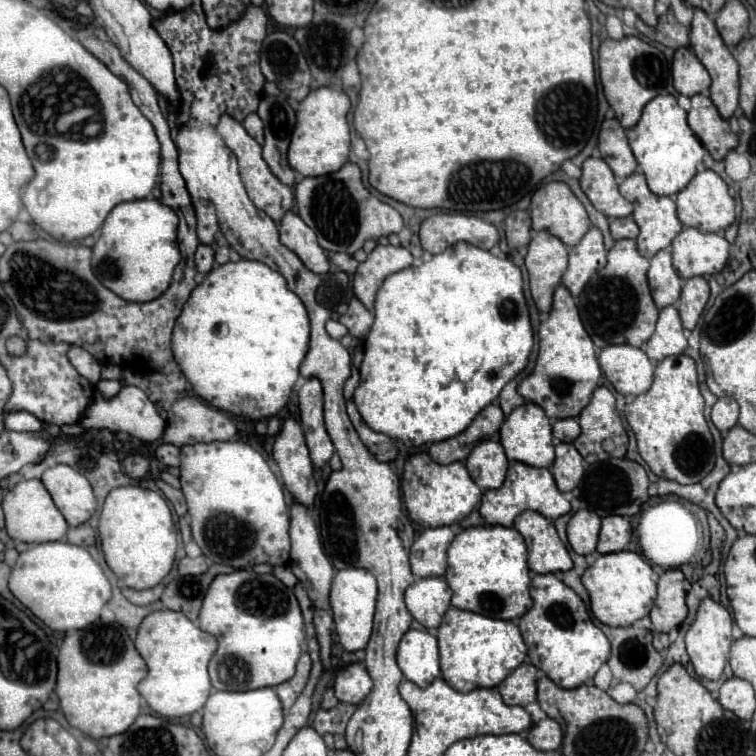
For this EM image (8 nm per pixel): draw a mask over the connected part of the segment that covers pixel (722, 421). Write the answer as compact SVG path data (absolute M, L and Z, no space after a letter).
M730 396L720 398L714 404L710 418L720 432L728 432L730 428L734 428L738 424L738 402Z

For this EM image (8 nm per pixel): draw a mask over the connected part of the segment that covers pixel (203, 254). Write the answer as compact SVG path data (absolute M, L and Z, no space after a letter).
M200 244L196 250L196 268L200 274L208 274L214 268L214 250L206 244Z

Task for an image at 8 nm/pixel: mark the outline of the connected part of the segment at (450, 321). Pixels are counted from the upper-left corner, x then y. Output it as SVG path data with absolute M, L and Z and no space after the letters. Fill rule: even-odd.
M458 242L454 246L448 246L442 254L436 254L430 262L424 262L420 266L410 266L406 270L400 270L398 274L390 274L390 278L386 278L386 282L380 286L376 294L376 306L374 306L374 324L364 340L360 386L354 392L354 404L360 416L364 418L364 422L372 430L378 430L380 434L396 438L404 442L406 446L422 446L428 442L440 442L440 440L458 436L462 430L466 430L466 426L474 420L474 416L498 398L500 390L526 368L532 346L534 346L534 338L532 338L528 306L524 300L524 292L522 292L520 268L510 258L500 258L468 242Z

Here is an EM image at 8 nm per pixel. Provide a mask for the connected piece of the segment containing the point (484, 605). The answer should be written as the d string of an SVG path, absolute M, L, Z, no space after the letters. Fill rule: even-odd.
M490 524L462 530L448 548L448 566L444 578L454 592L454 608L500 620L520 618L530 610L528 550L518 530Z

